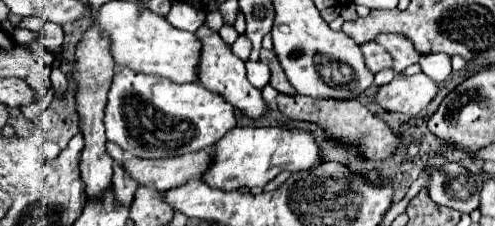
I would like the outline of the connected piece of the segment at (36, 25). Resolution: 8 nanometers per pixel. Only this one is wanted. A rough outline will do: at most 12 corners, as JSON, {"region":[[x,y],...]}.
{"region":[[24,17],[18,27],[42,33],[40,17]]}

